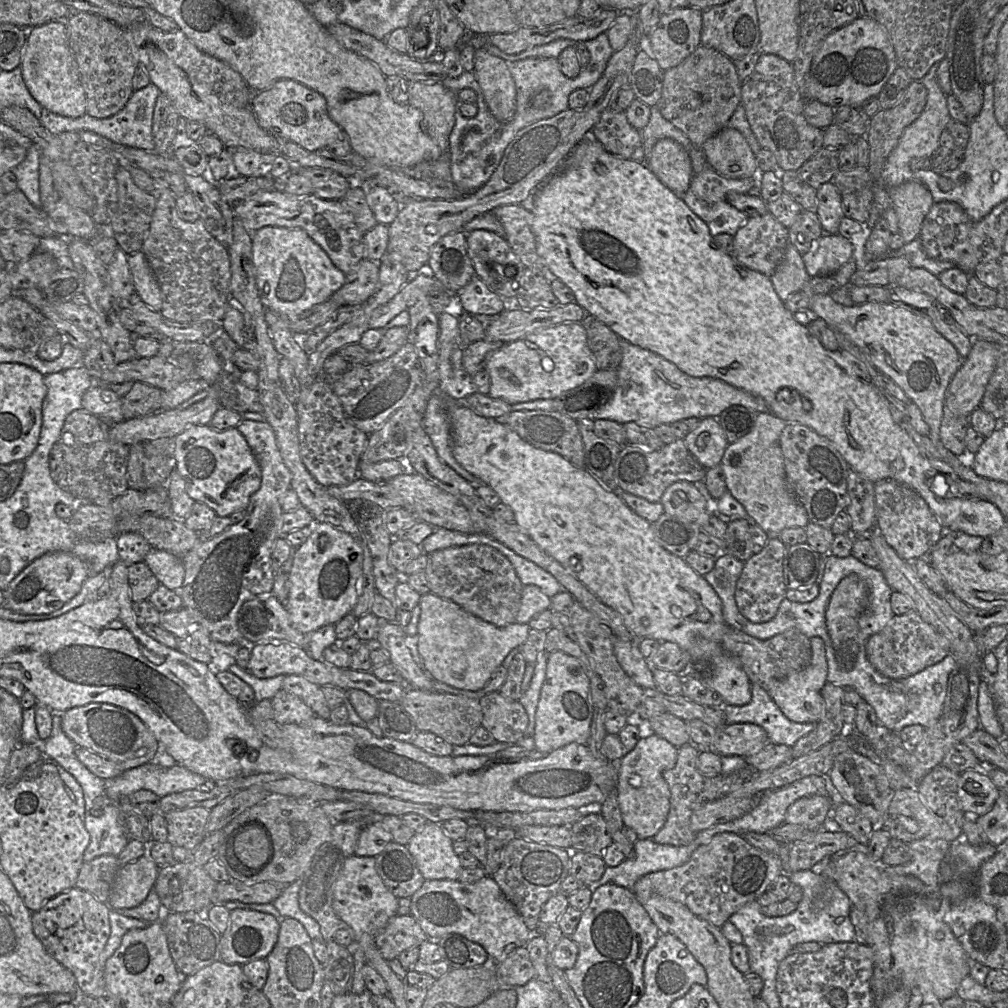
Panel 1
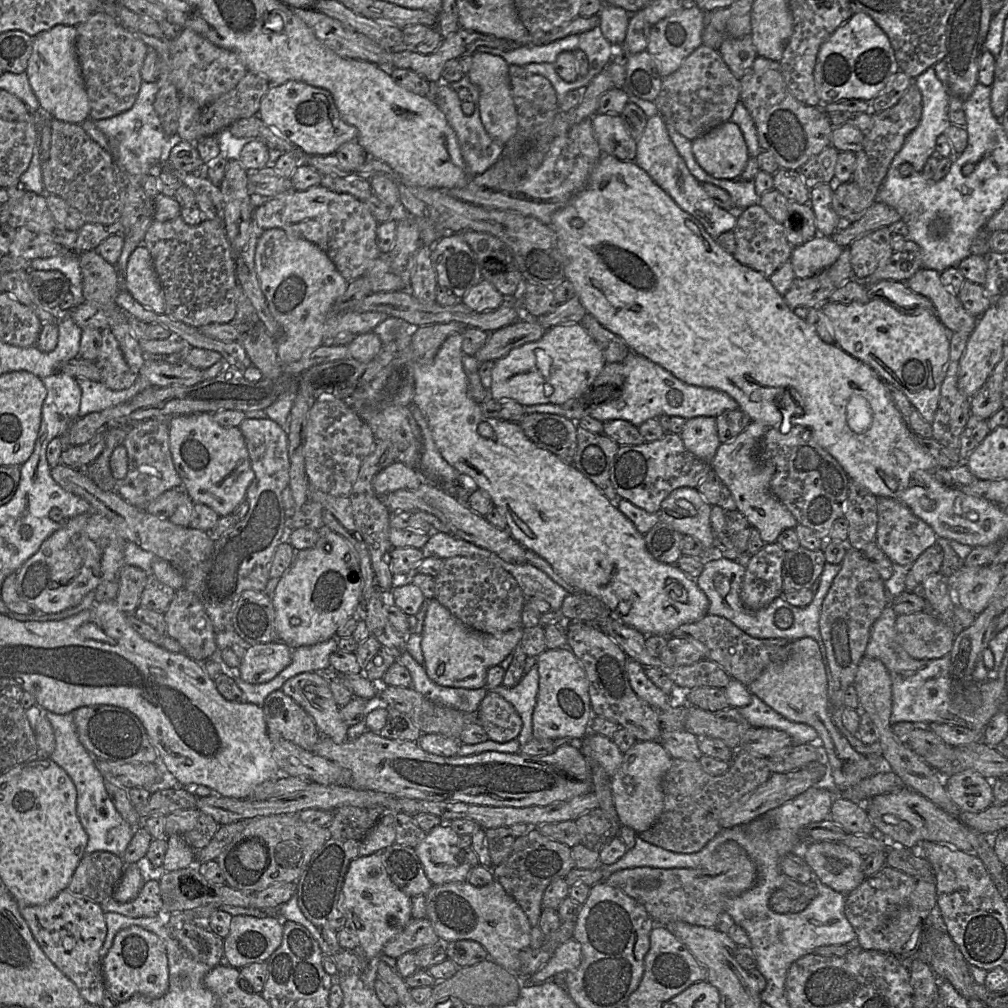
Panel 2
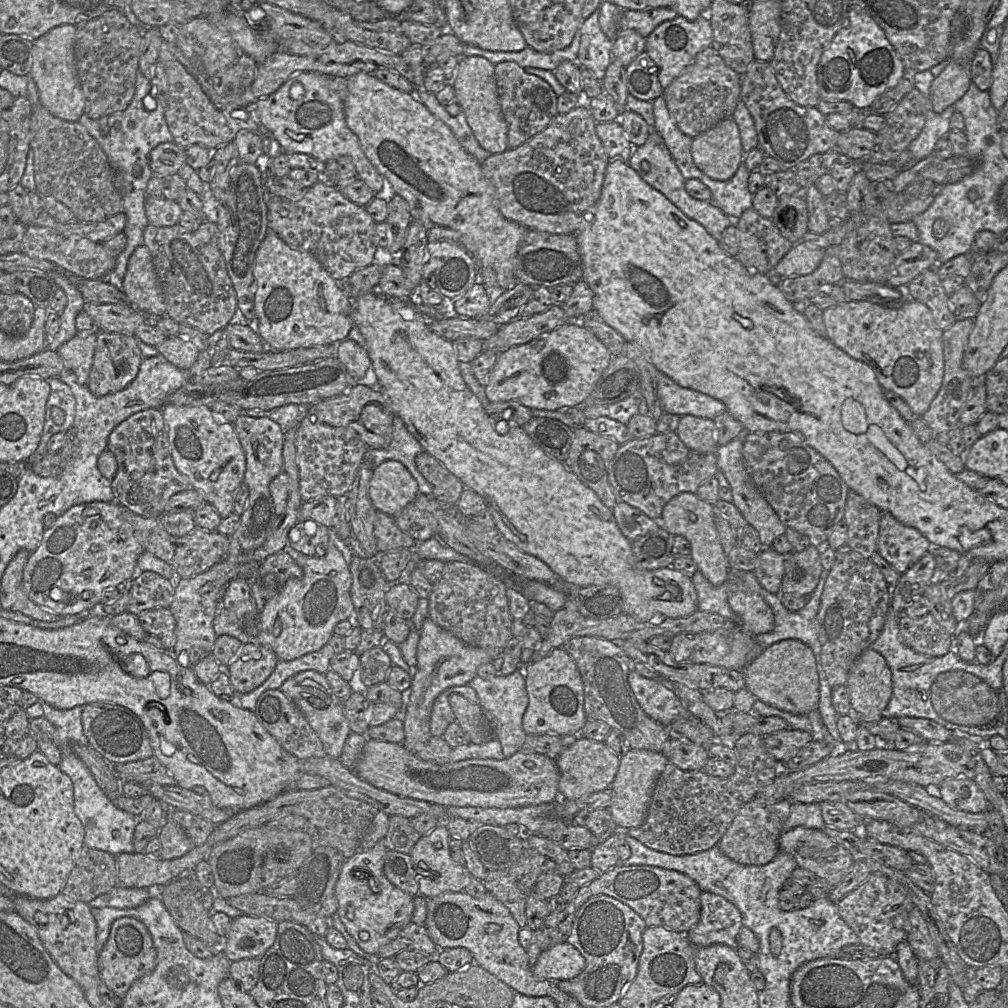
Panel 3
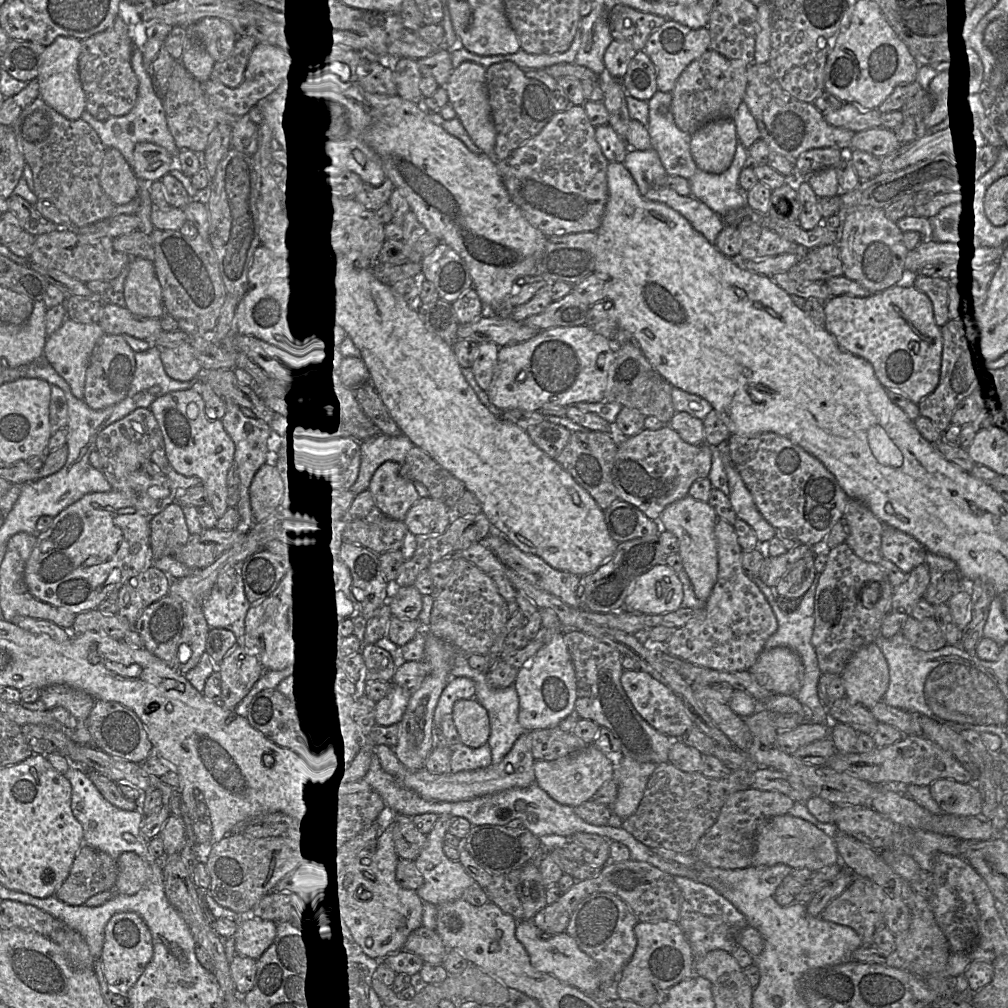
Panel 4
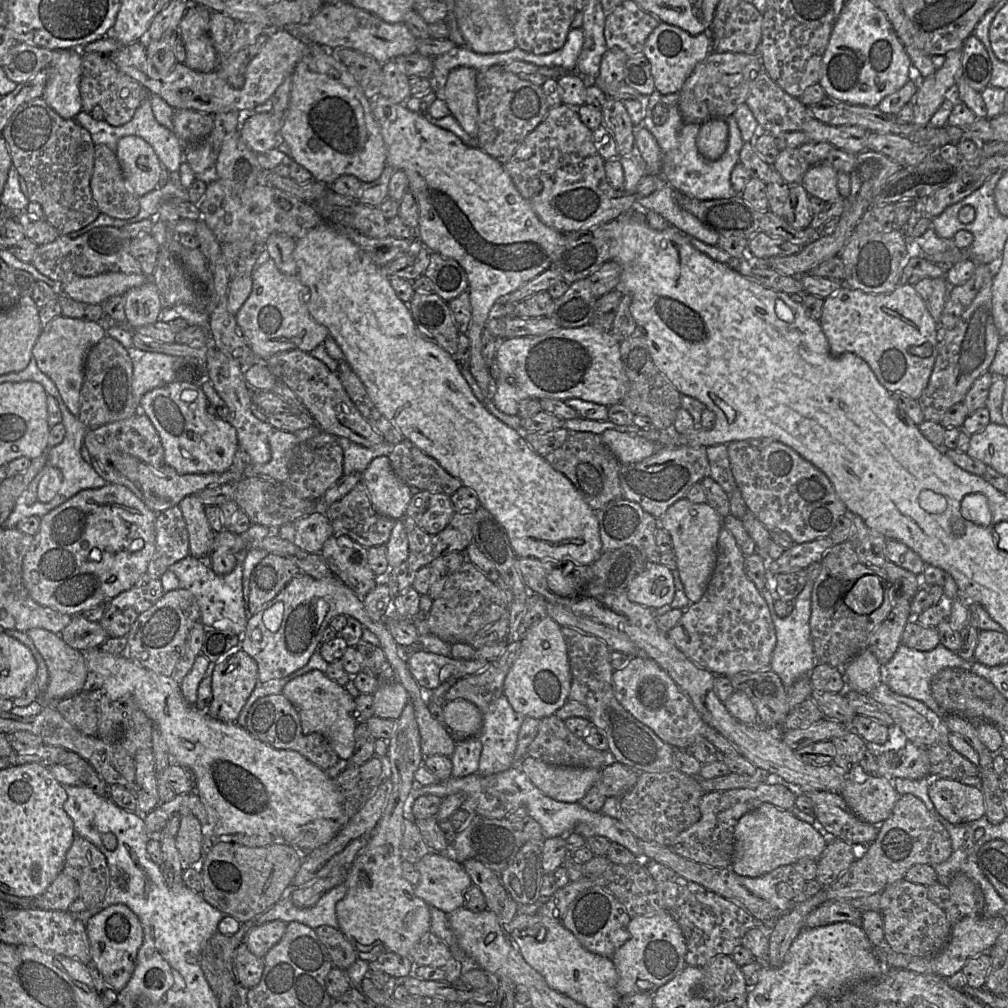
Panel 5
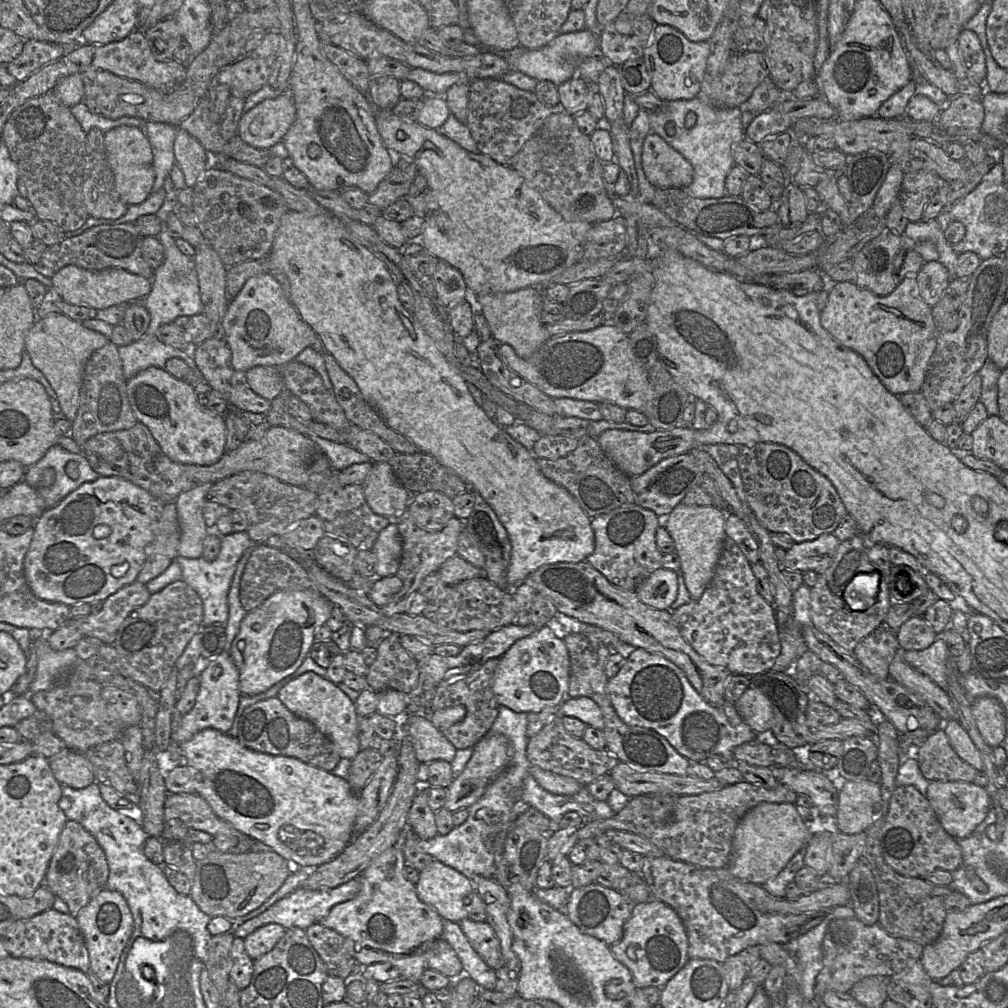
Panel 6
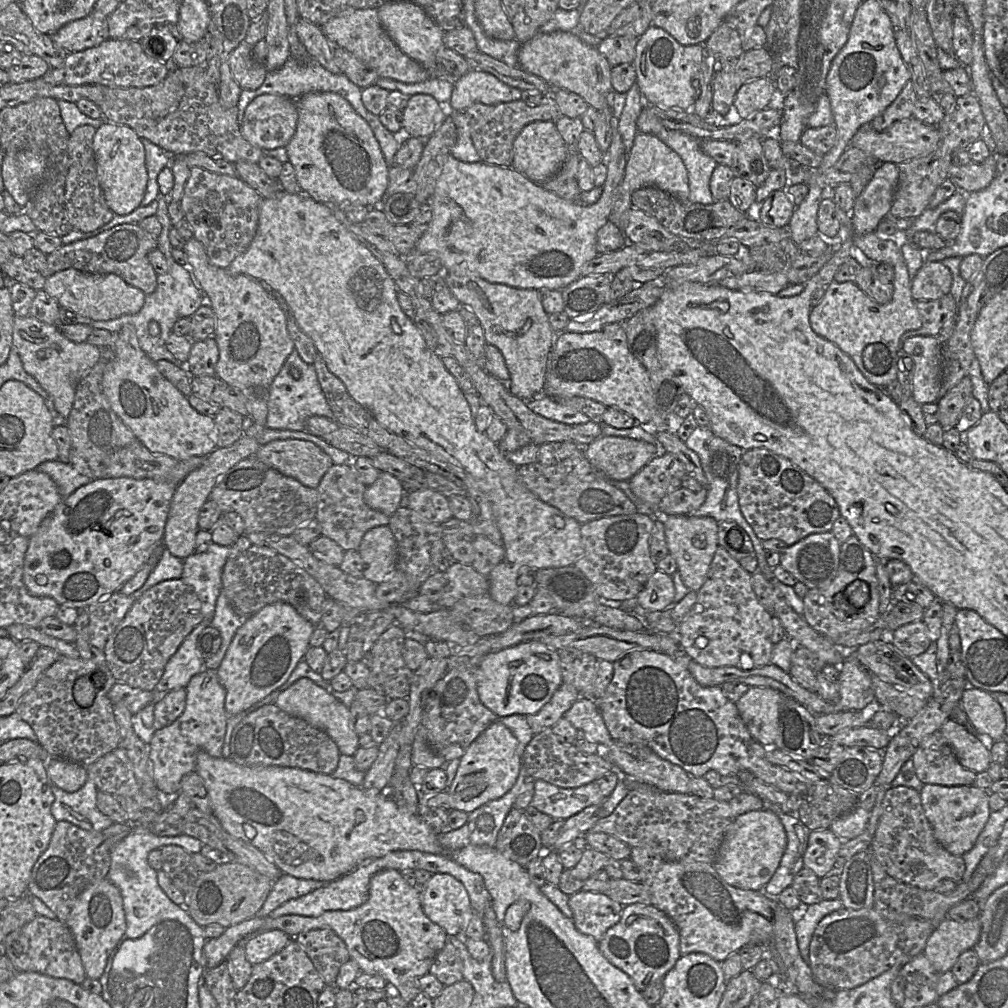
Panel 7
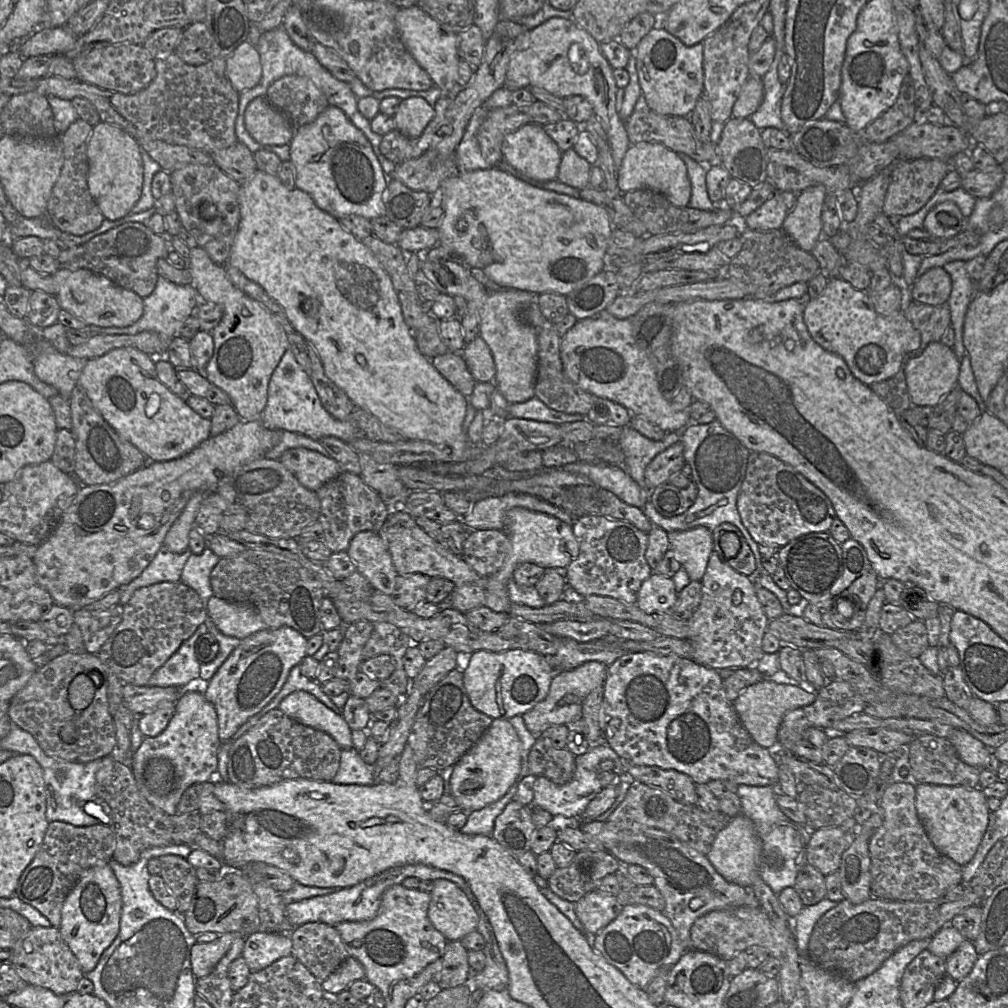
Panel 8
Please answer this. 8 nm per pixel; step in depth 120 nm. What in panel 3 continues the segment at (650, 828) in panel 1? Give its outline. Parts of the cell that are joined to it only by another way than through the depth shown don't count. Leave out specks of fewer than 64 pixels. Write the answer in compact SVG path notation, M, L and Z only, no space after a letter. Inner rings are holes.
M629 749L619 757L619 767L610 785L611 803L608 807L615 824L620 828L635 828L643 824L653 794L655 782L667 763L662 752Z

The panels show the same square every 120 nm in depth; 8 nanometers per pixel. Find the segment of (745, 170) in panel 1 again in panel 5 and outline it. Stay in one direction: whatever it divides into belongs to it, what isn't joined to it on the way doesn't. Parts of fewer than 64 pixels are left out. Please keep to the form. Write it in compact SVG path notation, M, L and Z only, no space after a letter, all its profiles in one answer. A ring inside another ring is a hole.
M711 119L703 123L697 136L697 148L706 159L719 159L727 149L729 129L725 119Z

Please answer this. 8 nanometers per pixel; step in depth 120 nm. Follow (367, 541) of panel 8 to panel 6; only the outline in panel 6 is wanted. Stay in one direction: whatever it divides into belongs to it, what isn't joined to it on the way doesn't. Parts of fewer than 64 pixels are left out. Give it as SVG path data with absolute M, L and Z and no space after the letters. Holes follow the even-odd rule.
M393 519L379 533L371 549L377 556L377 577L396 575L400 566L402 548L402 536L396 521Z

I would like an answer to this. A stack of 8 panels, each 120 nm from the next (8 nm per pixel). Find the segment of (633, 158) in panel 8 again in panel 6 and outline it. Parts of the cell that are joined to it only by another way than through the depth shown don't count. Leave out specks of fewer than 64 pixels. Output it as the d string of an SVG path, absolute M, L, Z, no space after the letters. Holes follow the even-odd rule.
M654 132L644 139L642 168L648 181L658 188L686 188L692 183L691 164Z

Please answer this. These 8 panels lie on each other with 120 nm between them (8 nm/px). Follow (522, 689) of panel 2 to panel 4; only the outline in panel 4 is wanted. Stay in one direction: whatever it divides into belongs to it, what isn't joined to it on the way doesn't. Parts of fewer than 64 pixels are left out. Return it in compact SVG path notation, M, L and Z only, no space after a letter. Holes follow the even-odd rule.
M459 650L455 651L451 677L466 677L474 681L476 687L475 699L487 710L489 716L491 732L487 744L491 748L492 764L498 764L511 750L516 739L525 731L518 721L519 697L514 685L502 689L490 687L486 673L469 666L467 656Z

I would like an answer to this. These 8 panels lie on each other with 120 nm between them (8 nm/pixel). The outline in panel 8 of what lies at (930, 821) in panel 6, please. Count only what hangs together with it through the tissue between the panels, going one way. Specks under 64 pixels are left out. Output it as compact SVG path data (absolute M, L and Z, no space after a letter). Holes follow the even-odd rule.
M890 784L881 799L883 823L869 840L871 897L885 901L926 902L961 884L962 866L941 854L929 840L916 810L915 787Z

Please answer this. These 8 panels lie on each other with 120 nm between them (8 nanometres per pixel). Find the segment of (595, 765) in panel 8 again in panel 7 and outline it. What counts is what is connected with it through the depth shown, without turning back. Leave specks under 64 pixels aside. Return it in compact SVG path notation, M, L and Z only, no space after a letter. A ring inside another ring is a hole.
M536 779L534 790L531 805L553 820L566 820L588 806L603 804L607 798L594 781L576 788L561 788Z

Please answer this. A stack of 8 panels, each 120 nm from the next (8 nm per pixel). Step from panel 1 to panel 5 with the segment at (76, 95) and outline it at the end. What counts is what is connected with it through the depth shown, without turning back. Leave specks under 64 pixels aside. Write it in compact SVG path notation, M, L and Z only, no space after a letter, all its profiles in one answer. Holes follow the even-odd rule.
M79 49L58 50L49 66L50 79L42 98L57 114L66 119L75 120L82 110L82 57Z

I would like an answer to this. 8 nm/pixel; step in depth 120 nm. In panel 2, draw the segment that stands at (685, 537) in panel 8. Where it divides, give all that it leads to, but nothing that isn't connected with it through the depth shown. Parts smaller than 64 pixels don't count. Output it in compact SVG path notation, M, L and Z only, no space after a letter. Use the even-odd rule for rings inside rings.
M697 488L673 490L661 503L659 521L672 526L683 535L698 539L707 552L712 552L714 531L710 515L712 506Z

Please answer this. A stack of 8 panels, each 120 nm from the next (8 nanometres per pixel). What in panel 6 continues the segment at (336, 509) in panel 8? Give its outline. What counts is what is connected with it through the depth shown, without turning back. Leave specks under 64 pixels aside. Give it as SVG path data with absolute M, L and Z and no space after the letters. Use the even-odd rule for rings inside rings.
M334 471L328 482L322 488L319 496L319 506L316 514L322 519L325 533L335 534L349 541L358 551L371 550L379 533L390 524L391 520L376 514L369 506L362 484L344 485L338 476L340 471Z

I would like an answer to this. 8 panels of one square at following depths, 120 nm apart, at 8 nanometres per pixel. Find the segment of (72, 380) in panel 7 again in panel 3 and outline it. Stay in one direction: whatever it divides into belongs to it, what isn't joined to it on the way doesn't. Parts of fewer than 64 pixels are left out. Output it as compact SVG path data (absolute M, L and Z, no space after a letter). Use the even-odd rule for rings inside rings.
M76 334L56 351L64 362L66 370L73 372L78 383L87 385L93 364L97 334L82 337Z

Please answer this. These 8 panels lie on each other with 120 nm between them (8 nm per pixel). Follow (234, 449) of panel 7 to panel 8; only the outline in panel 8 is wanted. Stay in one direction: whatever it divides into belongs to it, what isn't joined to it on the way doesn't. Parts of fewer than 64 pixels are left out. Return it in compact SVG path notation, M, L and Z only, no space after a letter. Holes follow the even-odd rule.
M195 492L183 511L170 527L164 539L164 545L173 553L181 554L189 549L189 532L196 526L195 518L201 502L209 492Z

